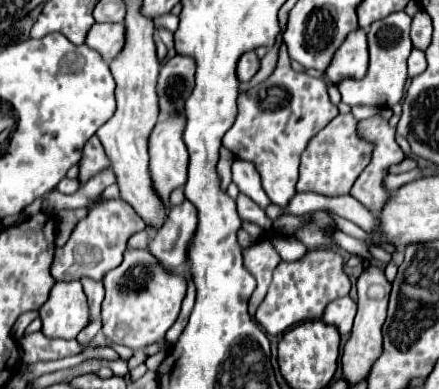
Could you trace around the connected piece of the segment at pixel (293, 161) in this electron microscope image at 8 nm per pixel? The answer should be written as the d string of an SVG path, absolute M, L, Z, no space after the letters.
M283 56L277 60L273 74L265 82L245 94L239 94L237 106L239 114L231 130L225 132L223 146L237 154L237 158L253 162L271 202L285 208L295 194L299 178L297 168L303 150L309 140L339 114L337 106L329 100L327 84L319 78L295 72L289 56Z

